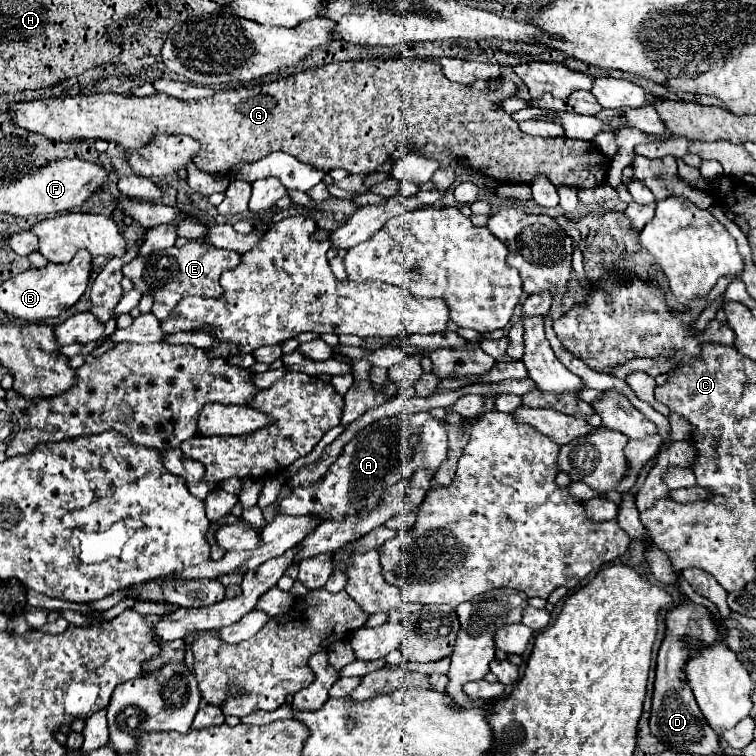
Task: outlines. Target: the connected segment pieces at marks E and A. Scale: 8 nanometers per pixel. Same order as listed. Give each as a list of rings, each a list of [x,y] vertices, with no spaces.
[[[191,241],[183,247],[169,247],[169,249],[151,253],[149,257],[135,257],[131,263],[127,263],[123,267],[123,275],[133,281],[135,289],[141,295],[151,295],[155,299],[153,315],[163,321],[169,317],[177,317],[175,307],[187,295],[213,297],[213,299],[221,297],[223,287],[219,285],[219,275],[223,271],[236,267],[239,262],[240,255],[237,252],[225,249],[213,251],[213,247],[207,243],[193,243]]]
[[[413,413],[413,415],[393,415],[381,421],[375,421],[373,425],[361,429],[353,441],[349,441],[343,449],[343,453],[337,457],[337,461],[329,467],[329,471],[313,485],[307,487],[295,487],[279,505],[277,515],[305,515],[325,521],[337,521],[351,515],[361,515],[375,511],[381,503],[381,489],[389,489],[391,485],[397,485],[401,479],[413,477],[415,471],[425,469],[431,473],[437,473],[441,463],[447,457],[447,431],[445,425],[439,419],[433,419],[429,413]]]

